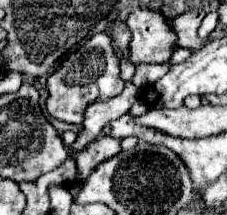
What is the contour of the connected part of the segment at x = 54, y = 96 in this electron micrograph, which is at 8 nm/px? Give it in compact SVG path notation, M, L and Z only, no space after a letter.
M100 33L74 45L74 49L70 49L70 53L62 59L54 75L48 77L46 85L48 85L48 99L46 99L48 113L60 121L80 125L84 109L90 103L112 99L124 89L124 81L120 79L120 67L112 51L110 37Z

